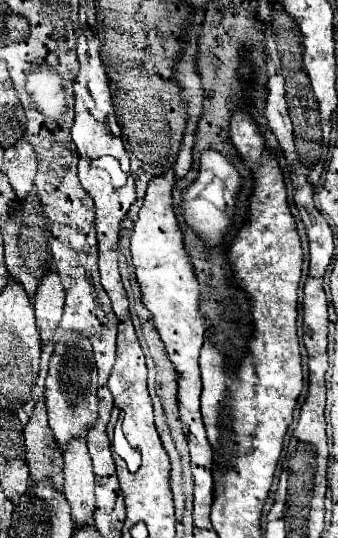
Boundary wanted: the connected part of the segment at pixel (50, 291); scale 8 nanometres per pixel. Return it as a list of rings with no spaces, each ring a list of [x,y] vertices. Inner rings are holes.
[[[47,272],[33,296],[37,326],[39,326],[39,334],[41,334],[43,342],[51,340],[51,336],[63,316],[63,304],[65,304],[63,284],[61,284],[57,272]]]

